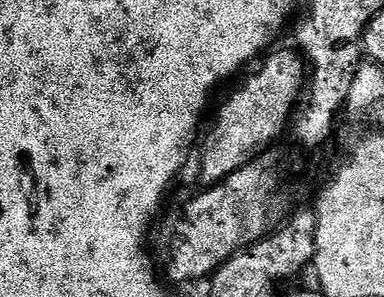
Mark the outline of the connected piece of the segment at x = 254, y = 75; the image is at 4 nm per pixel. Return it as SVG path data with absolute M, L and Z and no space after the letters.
M293 47L269 51L243 73L240 85L225 98L200 152L201 185L225 180L243 164L257 159L280 135L285 135L306 88L306 61Z

